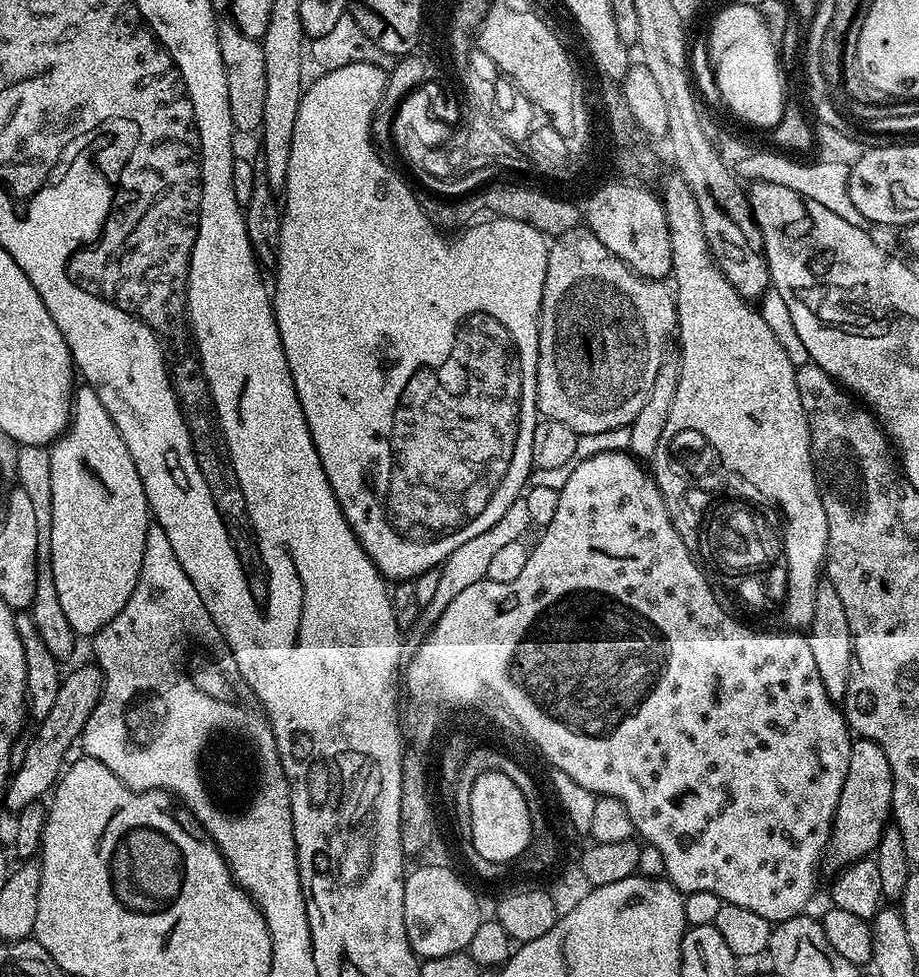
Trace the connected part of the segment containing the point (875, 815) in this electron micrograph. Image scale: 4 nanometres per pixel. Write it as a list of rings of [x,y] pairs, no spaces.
[[[853,739],[850,766],[846,770],[846,782],[842,782],[842,794],[838,798],[838,810],[832,823],[832,838],[826,849],[836,866],[853,864],[855,860],[875,853],[876,843],[880,841],[891,817],[892,800],[893,774],[882,746],[869,740]]]

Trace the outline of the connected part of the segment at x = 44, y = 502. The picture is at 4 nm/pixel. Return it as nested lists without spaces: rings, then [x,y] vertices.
[[[25,444],[16,454],[16,480],[19,487],[26,490],[30,502],[34,506],[34,518],[38,518],[38,550],[36,551],[36,573],[38,582],[34,590],[34,602],[30,609],[34,626],[46,644],[46,649],[57,658],[68,656],[72,647],[78,643],[78,637],[72,631],[70,622],[66,622],[66,614],[62,614],[62,606],[58,603],[58,590],[54,590],[54,578],[50,566],[50,518],[52,517],[52,499],[50,498],[50,458],[49,449],[38,444]]]

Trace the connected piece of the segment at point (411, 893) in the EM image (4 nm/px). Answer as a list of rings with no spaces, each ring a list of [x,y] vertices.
[[[428,862],[404,877],[404,921],[406,938],[417,957],[429,960],[442,958],[442,954],[463,952],[478,930],[482,913],[476,905],[476,896],[456,872],[443,868],[440,862]]]

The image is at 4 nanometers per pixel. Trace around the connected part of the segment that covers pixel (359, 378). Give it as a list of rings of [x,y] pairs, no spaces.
[[[354,62],[350,66],[327,69],[320,77],[303,89],[301,104],[294,123],[293,141],[290,144],[289,164],[286,166],[286,180],[282,191],[282,215],[280,230],[280,245],[277,248],[276,288],[271,289],[272,309],[276,315],[278,334],[282,338],[282,346],[286,350],[286,362],[290,366],[290,374],[294,378],[294,390],[298,394],[298,402],[302,402],[302,414],[306,414],[306,422],[310,430],[310,438],[314,442],[314,450],[326,470],[326,478],[330,478],[330,486],[338,498],[338,506],[350,522],[362,550],[375,562],[380,575],[389,582],[414,580],[424,571],[435,569],[444,563],[454,550],[470,541],[483,531],[488,531],[510,509],[510,504],[522,496],[526,485],[534,471],[532,466],[532,451],[534,450],[534,426],[538,419],[536,406],[536,379],[538,378],[538,330],[540,329],[540,307],[542,306],[542,286],[546,286],[546,262],[548,261],[549,241],[545,234],[526,222],[505,219],[481,220],[465,227],[457,236],[443,236],[441,229],[433,224],[431,218],[424,212],[422,206],[415,200],[415,191],[408,189],[408,184],[396,172],[388,169],[389,165],[378,155],[372,145],[372,116],[384,93],[386,79],[385,69],[367,64]]]

